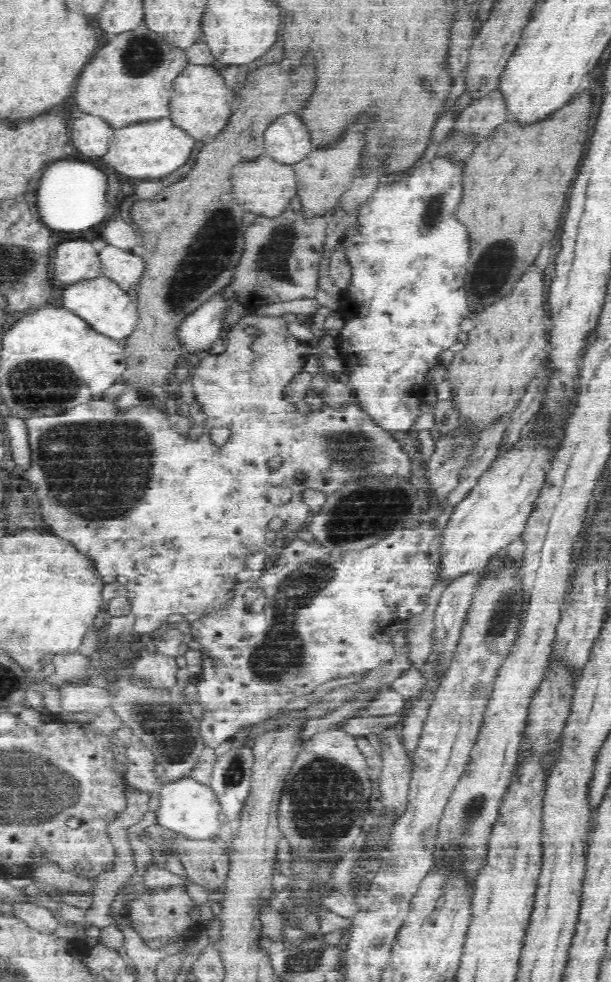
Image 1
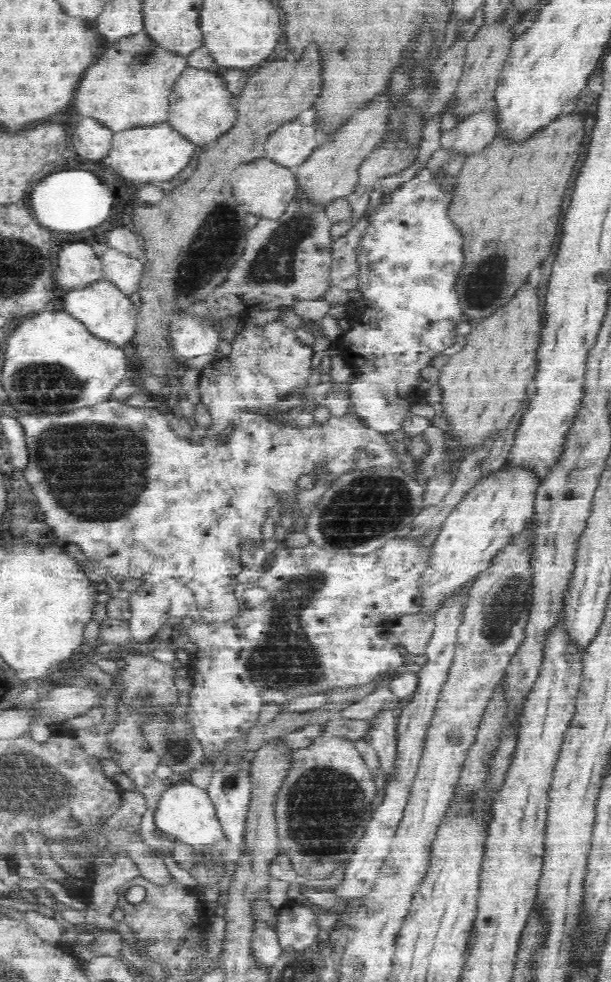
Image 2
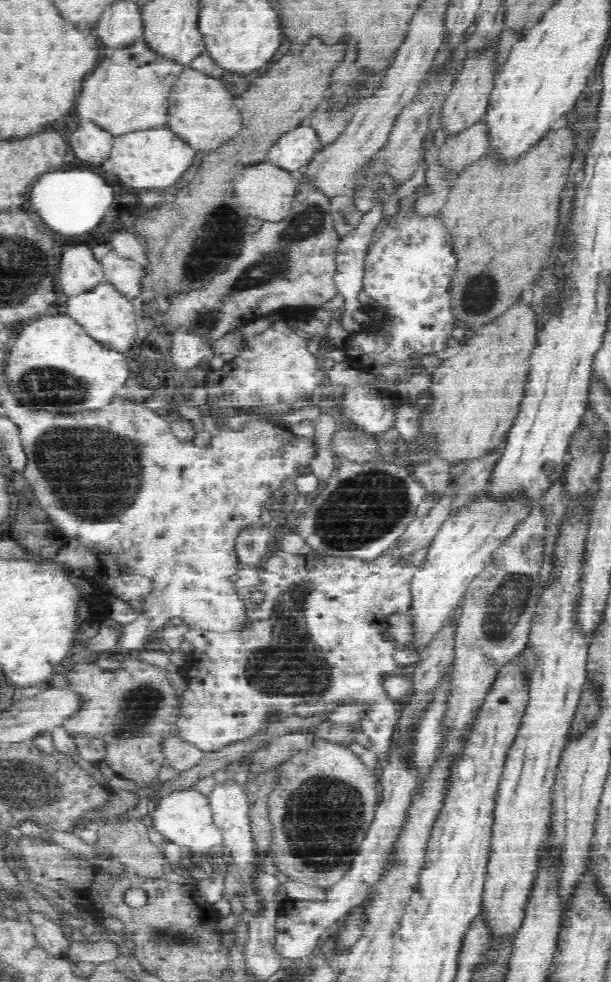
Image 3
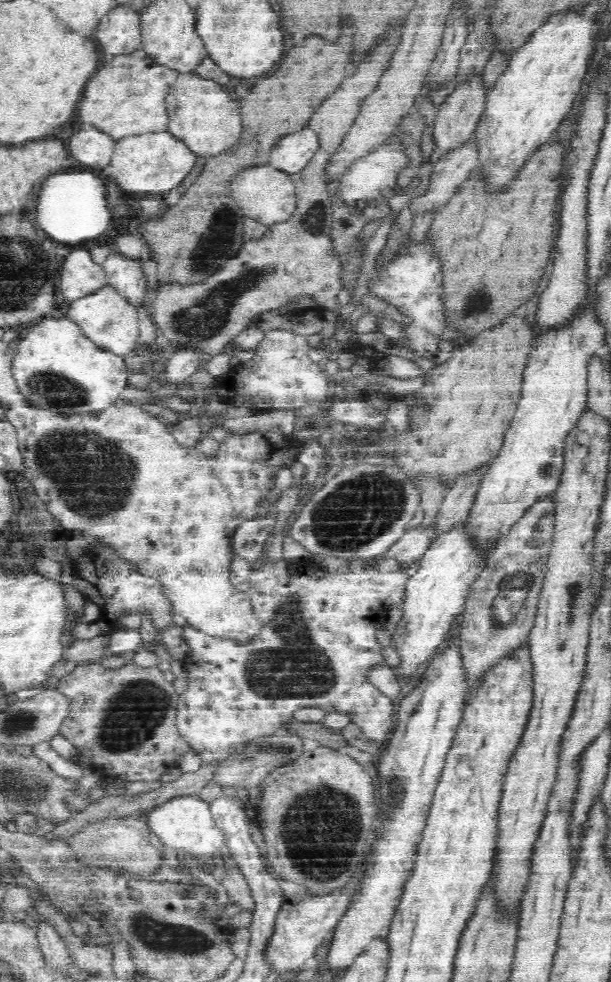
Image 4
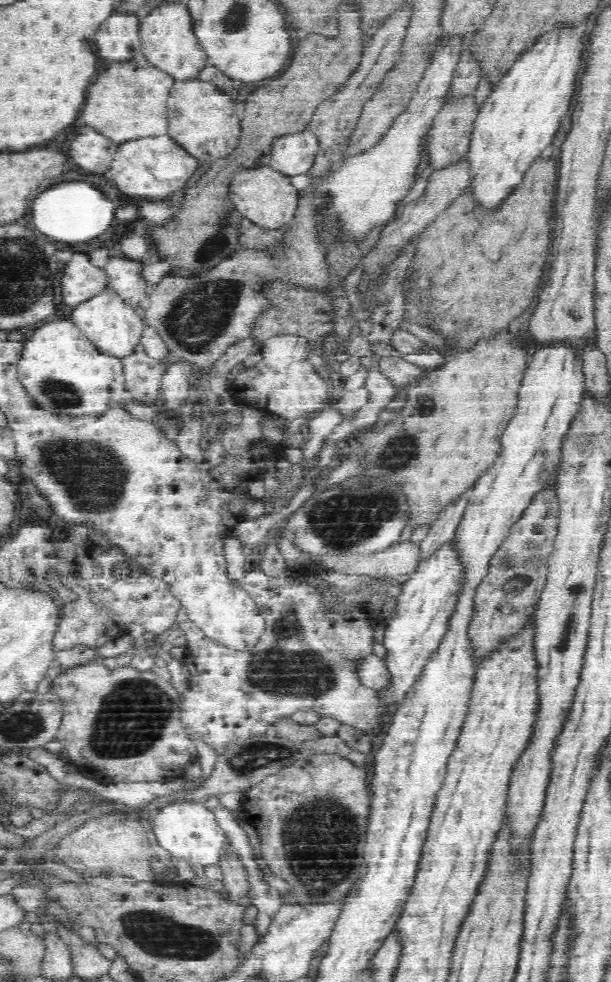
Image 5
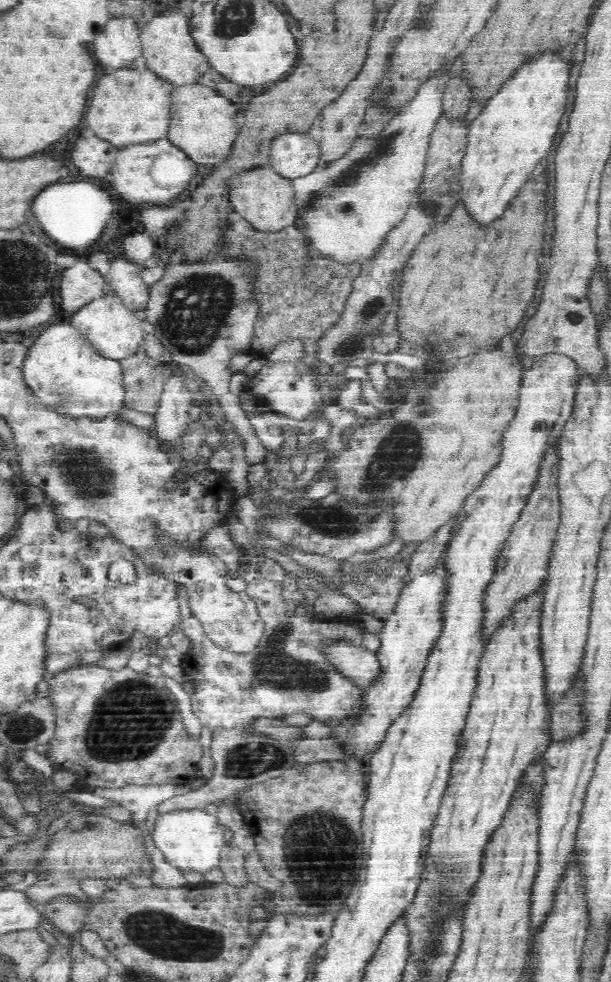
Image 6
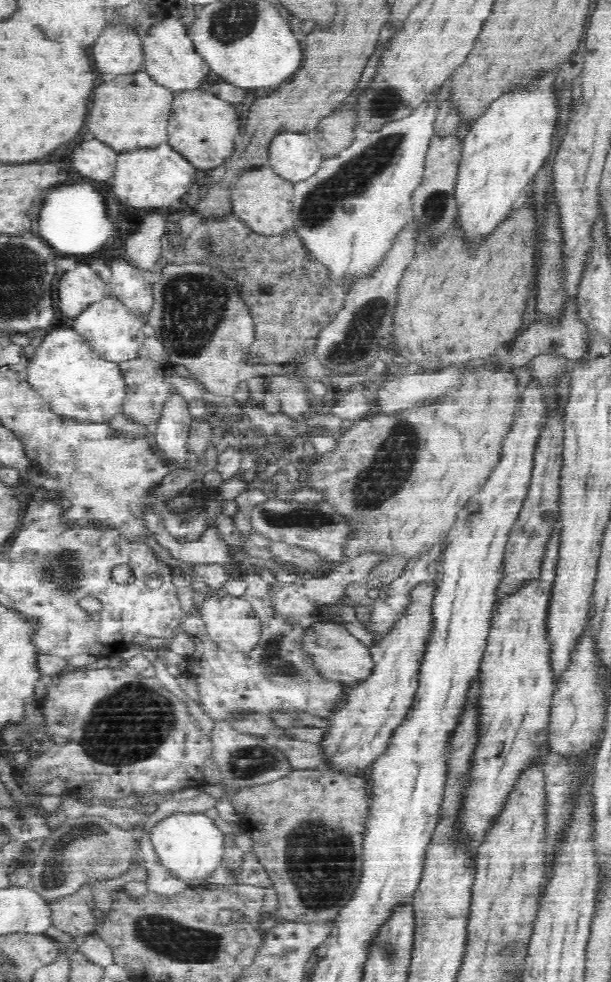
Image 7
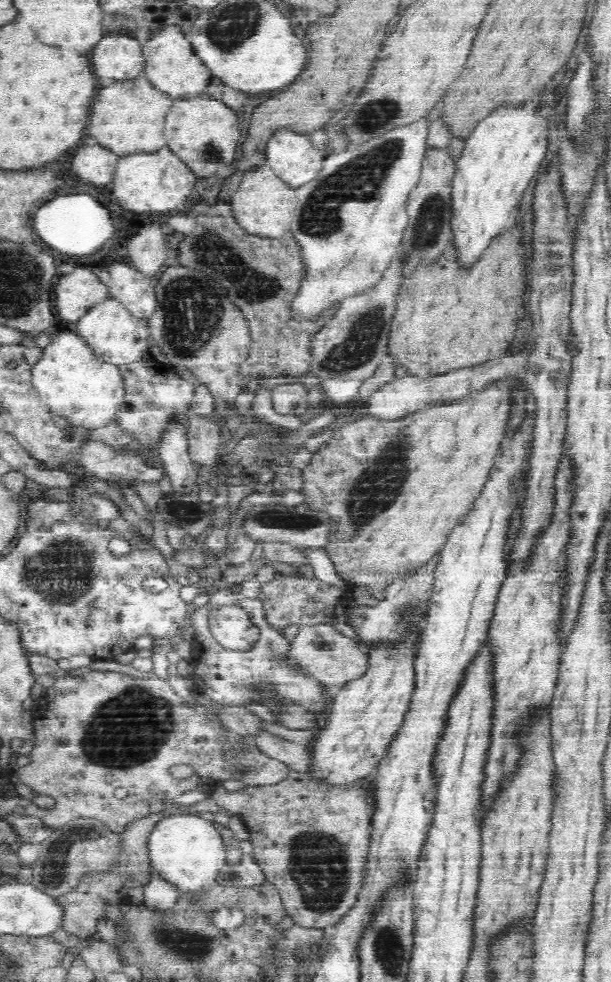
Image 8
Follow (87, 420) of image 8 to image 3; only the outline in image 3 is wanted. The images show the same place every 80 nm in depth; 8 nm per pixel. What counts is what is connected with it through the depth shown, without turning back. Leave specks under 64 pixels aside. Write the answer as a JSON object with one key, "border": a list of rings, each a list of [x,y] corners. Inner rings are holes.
{"border":[[[67,313],[46,316],[41,314],[24,322],[16,338],[12,338],[4,347],[4,370],[2,379],[8,385],[10,394],[31,411],[48,411],[53,413],[75,413],[80,409],[100,408],[108,404],[128,380],[128,374],[135,368],[134,363],[117,349],[92,338],[86,329]]]}

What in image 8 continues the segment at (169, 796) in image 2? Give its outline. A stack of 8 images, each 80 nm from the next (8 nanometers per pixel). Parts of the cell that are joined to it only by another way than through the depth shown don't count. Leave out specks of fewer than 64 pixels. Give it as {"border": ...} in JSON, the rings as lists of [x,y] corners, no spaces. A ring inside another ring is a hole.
{"border":[[[173,814],[159,820],[148,840],[151,866],[166,880],[179,886],[181,893],[196,895],[217,884],[219,870],[226,865],[226,849],[218,826],[203,814]]]}

